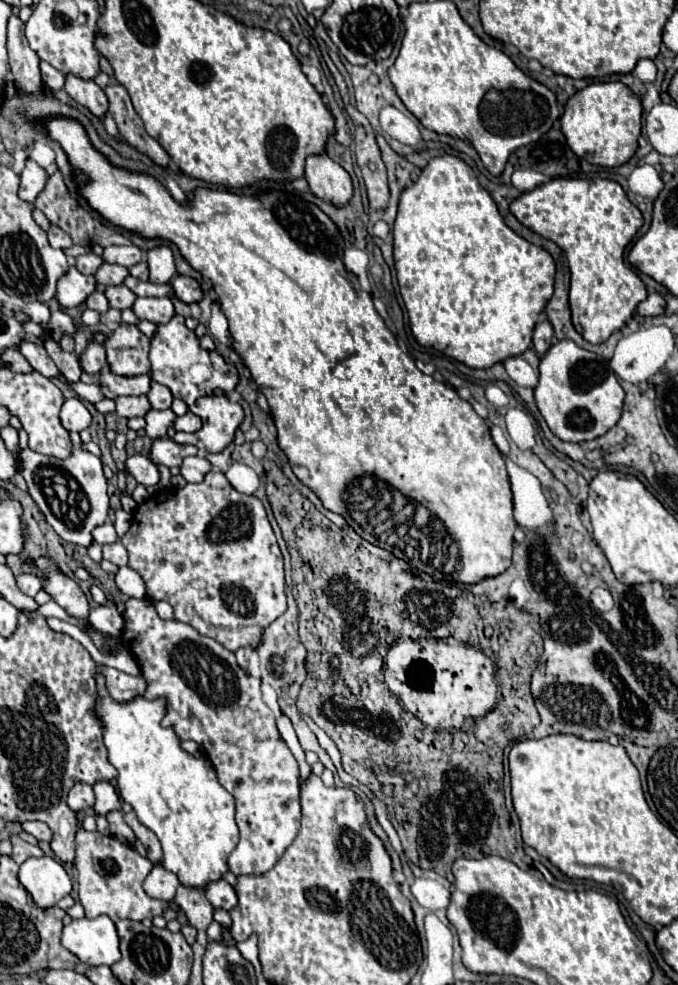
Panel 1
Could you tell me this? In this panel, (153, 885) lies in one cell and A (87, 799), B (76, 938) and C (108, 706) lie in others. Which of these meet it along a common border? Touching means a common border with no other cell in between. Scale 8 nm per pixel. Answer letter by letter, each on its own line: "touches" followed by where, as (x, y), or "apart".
A: apart
B: apart
C: touches (171, 872)

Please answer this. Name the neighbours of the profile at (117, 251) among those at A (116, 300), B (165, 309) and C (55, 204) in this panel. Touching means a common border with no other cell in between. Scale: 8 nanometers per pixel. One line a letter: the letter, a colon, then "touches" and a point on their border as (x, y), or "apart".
A: apart
B: apart
C: touches (118, 244)

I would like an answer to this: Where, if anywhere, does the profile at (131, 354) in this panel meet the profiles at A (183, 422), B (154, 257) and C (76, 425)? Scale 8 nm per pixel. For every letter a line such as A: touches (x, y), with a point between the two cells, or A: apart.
A: apart
B: apart
C: apart

